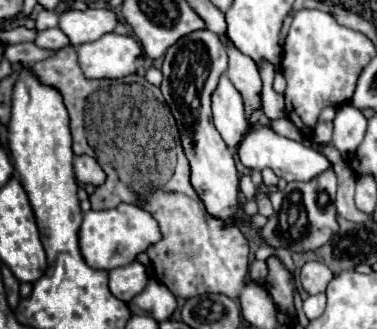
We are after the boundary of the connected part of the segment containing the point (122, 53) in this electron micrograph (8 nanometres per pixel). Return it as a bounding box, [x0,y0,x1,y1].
[77,32,145,78]

